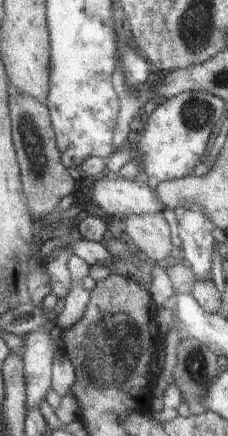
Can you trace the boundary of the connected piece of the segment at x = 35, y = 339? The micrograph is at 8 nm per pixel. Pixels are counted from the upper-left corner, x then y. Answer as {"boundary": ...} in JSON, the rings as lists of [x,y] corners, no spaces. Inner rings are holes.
{"boundary":[[[51,324],[30,332],[24,343],[26,411],[40,406],[52,387],[52,361],[57,346],[50,336]]]}

